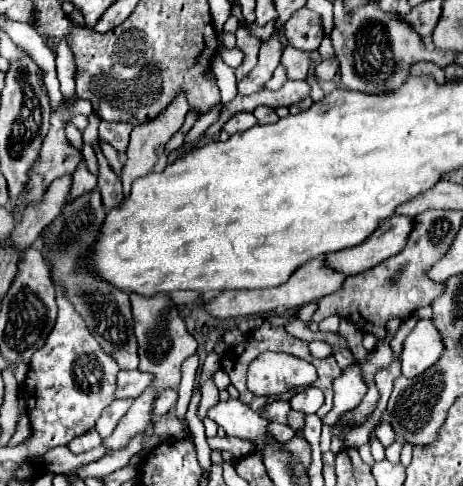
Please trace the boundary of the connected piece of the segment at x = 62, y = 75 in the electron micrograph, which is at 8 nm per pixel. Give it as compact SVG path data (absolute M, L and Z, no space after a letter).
M60 42L60 48L56 50L56 68L58 68L58 80L62 86L62 94L68 102L72 102L76 98L76 92L74 92L74 56L64 42Z

